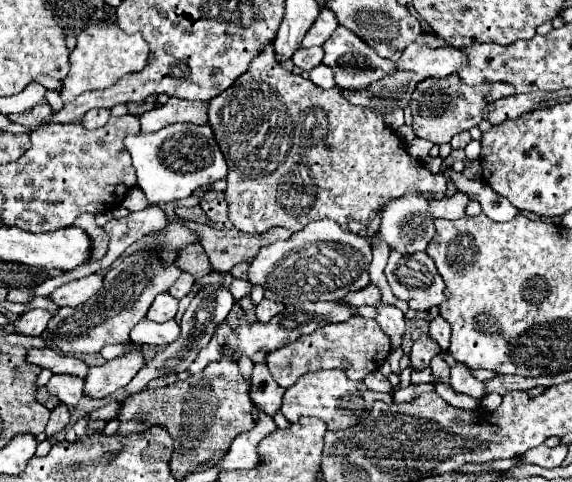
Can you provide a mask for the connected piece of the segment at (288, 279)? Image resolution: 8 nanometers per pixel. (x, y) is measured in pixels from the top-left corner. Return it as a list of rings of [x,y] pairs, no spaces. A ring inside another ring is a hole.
[[[317,220],[295,232],[289,240],[273,242],[259,250],[249,266],[249,282],[265,288],[265,298],[283,304],[341,300],[347,292],[369,284],[371,244],[365,236],[341,228],[333,220]]]

